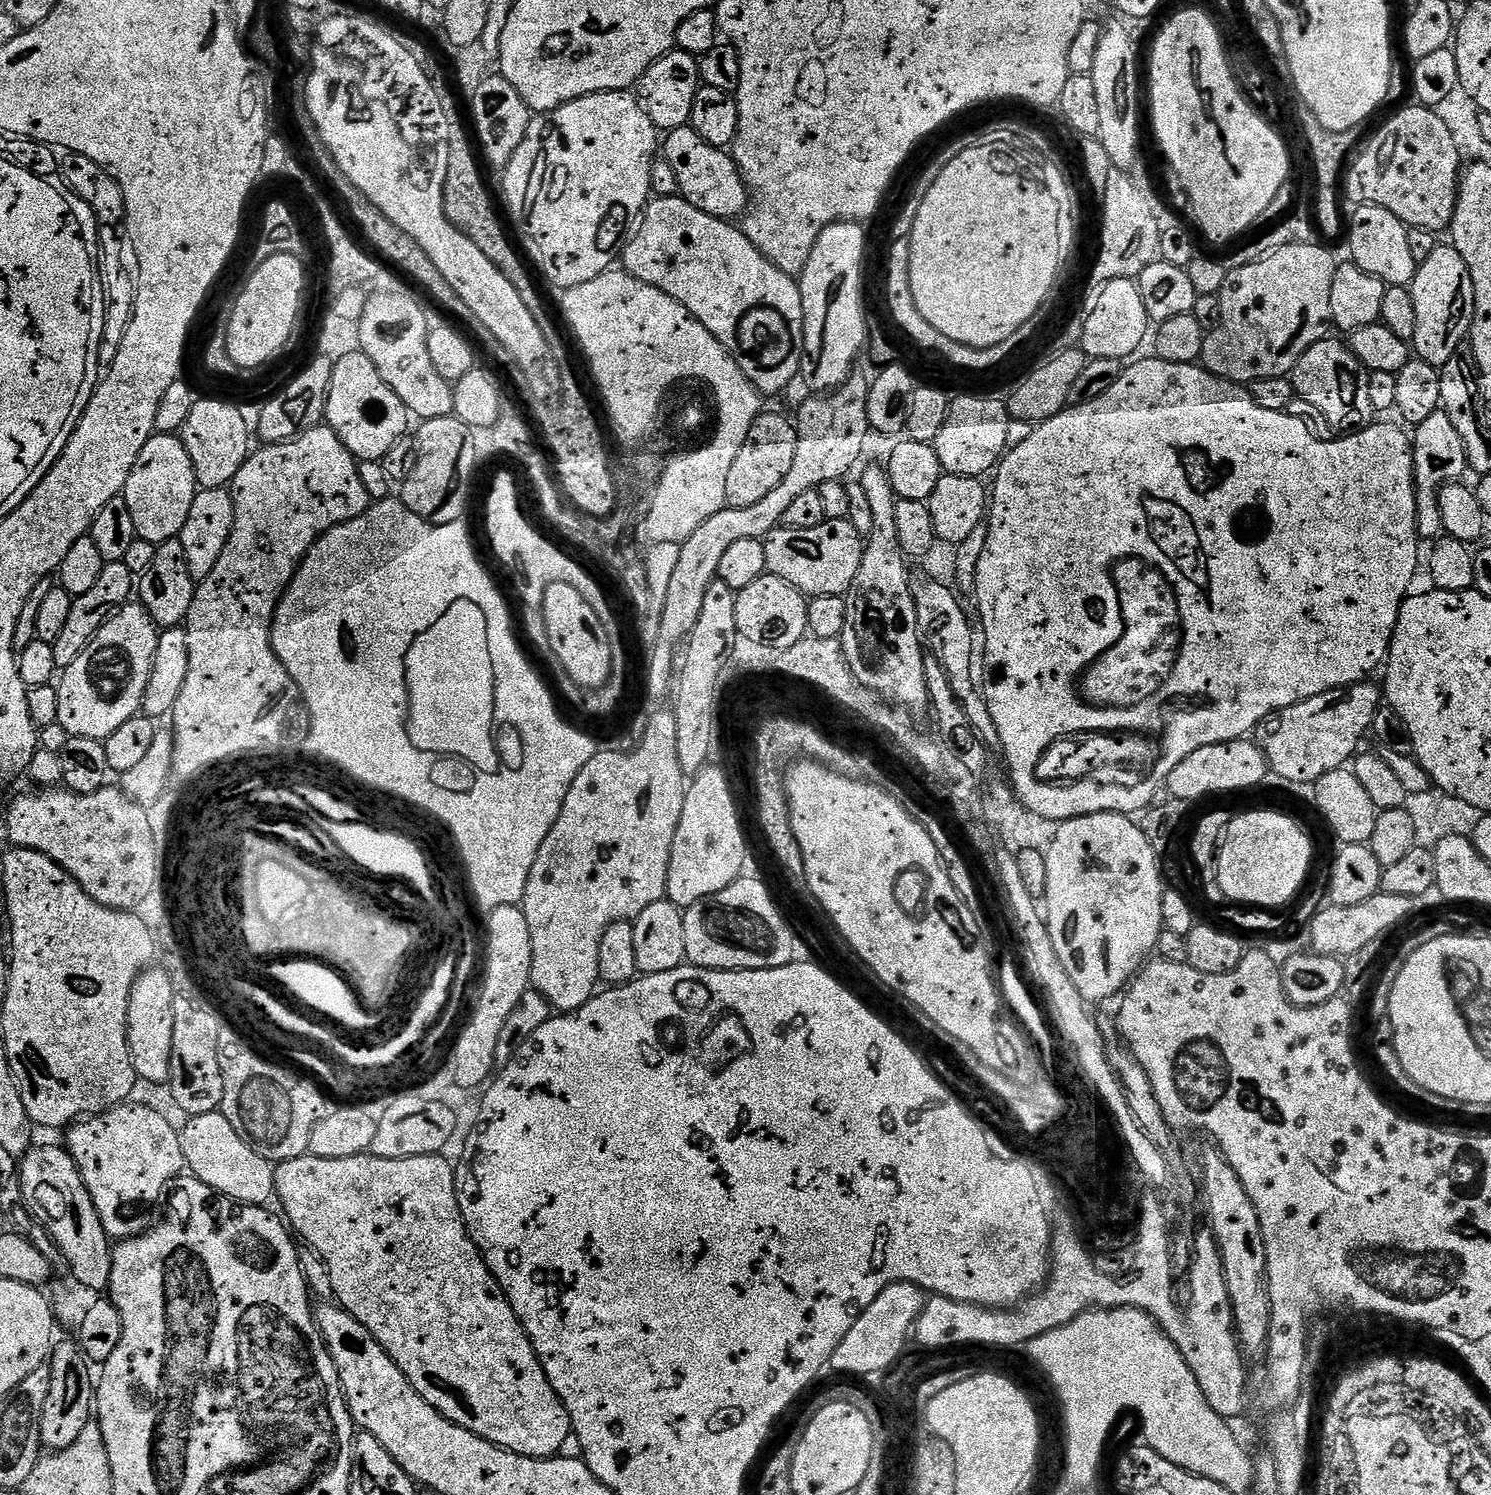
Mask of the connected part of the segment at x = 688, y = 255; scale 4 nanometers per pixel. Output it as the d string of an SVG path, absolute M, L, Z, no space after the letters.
M679 194L655 197L655 199L649 203L648 207L644 209L639 224L640 229L638 229L636 233L634 233L635 231L631 233L631 236L633 235L632 241L630 241L630 236L627 243L623 245L623 271L633 276L635 280L640 281L641 285L647 286L657 293L674 298L674 302L678 302L683 311L687 312L689 316L694 317L700 324L701 329L703 329L711 339L719 342L723 348L732 355L734 362L742 370L742 374L746 374L746 378L761 394L780 392L783 388L790 387L792 379L794 379L795 376L797 379L797 377L801 375L800 363L804 357L804 315L802 314L802 294L800 293L799 283L797 283L793 277L787 276L782 270L778 270L778 266L774 266L774 262L770 262L766 259L758 250L758 246L754 246L754 242L750 242L750 238L746 238L746 234L737 227L735 223L727 220L719 220L710 214L706 214L702 210L698 210L694 206L690 206L690 202L686 202L683 196Z

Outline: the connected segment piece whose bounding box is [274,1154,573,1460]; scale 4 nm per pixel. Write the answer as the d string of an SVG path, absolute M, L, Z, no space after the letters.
M309 1154L306 1156L299 1156L298 1158L290 1158L289 1160L279 1161L279 1163L275 1165L275 1195L278 1197L278 1200L280 1196L280 1204L284 1207L285 1212L283 1212L283 1215L286 1217L287 1223L290 1225L291 1231L295 1233L301 1241L304 1239L303 1243L307 1245L307 1247L313 1248L314 1251L326 1262L326 1266L330 1266L330 1282L334 1282L335 1303L341 1306L341 1308L344 1308L345 1311L356 1318L358 1322L362 1322L362 1326L366 1326L366 1330L370 1330L370 1334L374 1334L374 1338L382 1346L382 1350L386 1350L386 1354L390 1354L390 1358L396 1363L398 1370L402 1370L402 1374L406 1374L410 1386L414 1386L414 1390L418 1390L418 1394L422 1394L422 1398L426 1398L426 1402L430 1402L430 1406L434 1406L434 1410L441 1412L450 1422L454 1422L458 1426L470 1430L478 1438L482 1438L491 1444L496 1444L499 1448L506 1449L507 1452L522 1454L523 1456L529 1456L530 1458L538 1458L539 1460L555 1457L561 1449L562 1442L565 1441L566 1436L573 1433L572 1419L566 1410L566 1406L562 1406L558 1394L554 1394L554 1386L550 1386L550 1378L546 1378L546 1370L542 1370L542 1362L538 1362L538 1354L534 1350L534 1346L530 1342L530 1338L522 1326L522 1322L514 1314L514 1310L506 1298L504 1289L501 1288L500 1283L496 1281L494 1274L486 1266L486 1262L482 1258L478 1246L470 1238L468 1227L462 1218L462 1210L458 1206L458 1198L456 1197L456 1168L446 1157L447 1155L437 1154L435 1156L415 1156L414 1158L402 1158L401 1160L387 1160L386 1158L378 1158L371 1154L355 1156L354 1158L318 1158L317 1156Z

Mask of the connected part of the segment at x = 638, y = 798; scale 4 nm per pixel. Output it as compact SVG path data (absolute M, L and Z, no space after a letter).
M671 711L652 714L649 718L649 730L640 745L632 753L608 753L597 751L586 766L574 778L574 786L570 786L570 794L566 794L566 802L562 802L562 814L558 814L558 822L546 834L546 842L538 850L538 858L534 862L534 870L530 870L530 878L526 882L522 907L526 914L526 926L530 926L530 946L532 947L532 983L531 987L540 992L552 1003L557 1013L577 1012L586 1002L591 1000L601 983L598 966L598 946L602 946L602 934L614 922L619 920L635 921L646 906L654 906L654 902L665 899L667 890L667 870L670 866L671 847L674 844L675 830L682 815L686 774L678 762L678 726L675 715Z

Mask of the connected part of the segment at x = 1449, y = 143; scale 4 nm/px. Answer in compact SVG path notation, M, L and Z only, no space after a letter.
M1423 106L1404 108L1372 136L1364 153L1351 161L1346 188L1353 205L1373 204L1390 210L1409 228L1420 227L1435 234L1451 229L1456 196L1460 192L1462 159L1436 110Z

